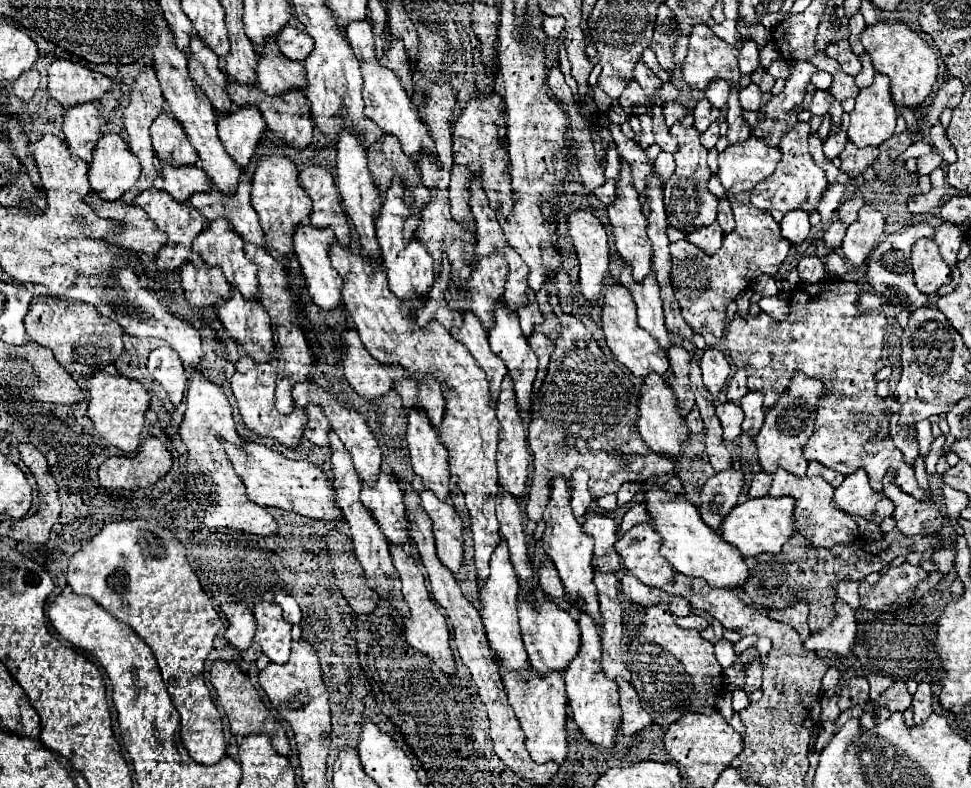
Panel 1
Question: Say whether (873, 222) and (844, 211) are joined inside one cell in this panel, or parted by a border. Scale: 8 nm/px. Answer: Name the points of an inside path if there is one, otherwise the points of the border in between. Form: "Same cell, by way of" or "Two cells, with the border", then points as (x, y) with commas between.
Two cells, with the border (848, 227), (849, 224), (852, 224), (858, 218), (859, 210), (867, 202)

